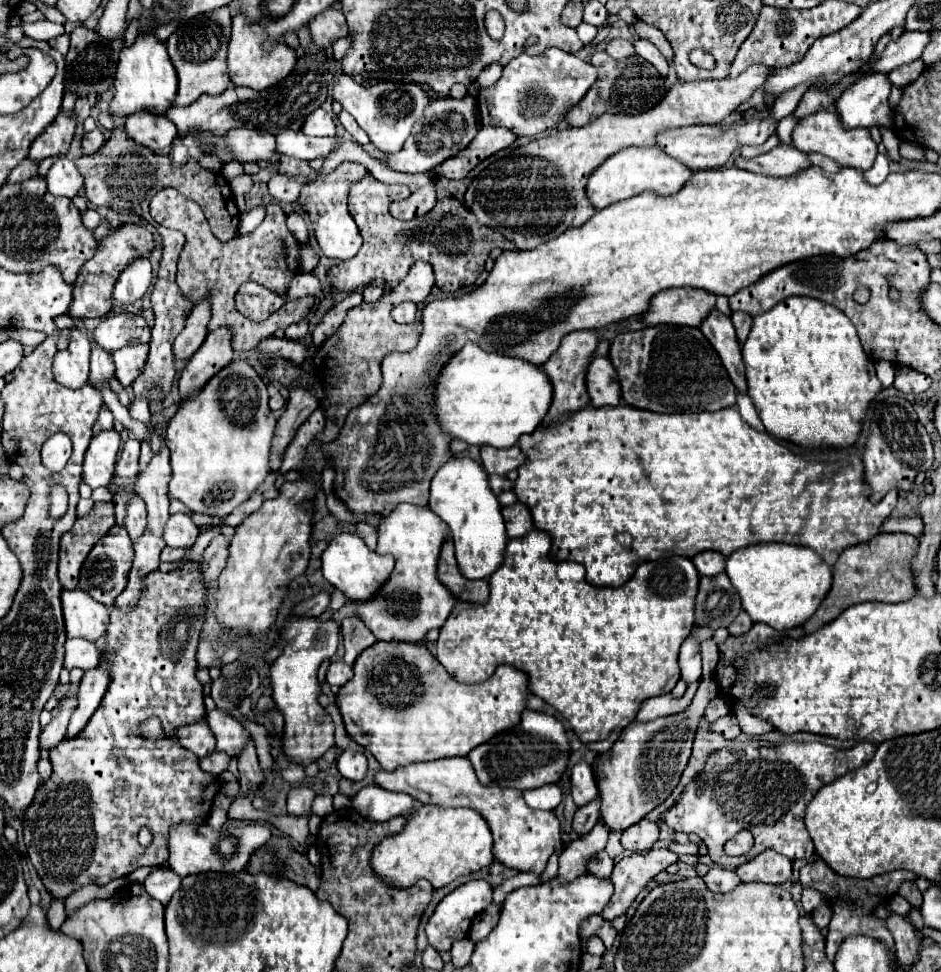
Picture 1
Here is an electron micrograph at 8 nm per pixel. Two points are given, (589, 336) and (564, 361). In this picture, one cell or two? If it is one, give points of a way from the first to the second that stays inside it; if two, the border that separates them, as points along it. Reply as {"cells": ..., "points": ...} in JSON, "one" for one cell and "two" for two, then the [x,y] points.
{"cells":"one","points":[[572,345]]}

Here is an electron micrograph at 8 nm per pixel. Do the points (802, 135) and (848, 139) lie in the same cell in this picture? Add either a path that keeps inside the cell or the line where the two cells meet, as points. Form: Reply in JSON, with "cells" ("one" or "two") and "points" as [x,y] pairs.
{"cells":"one","points":[[812,132]]}

